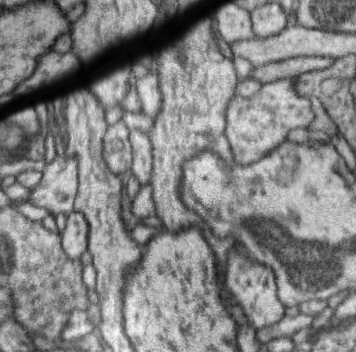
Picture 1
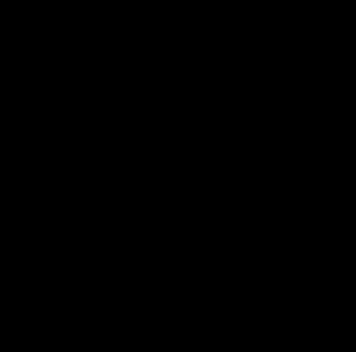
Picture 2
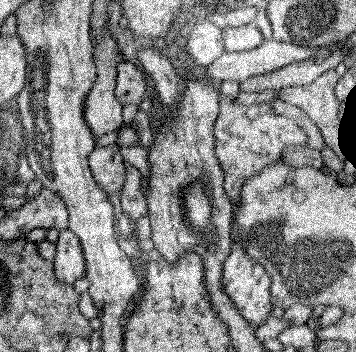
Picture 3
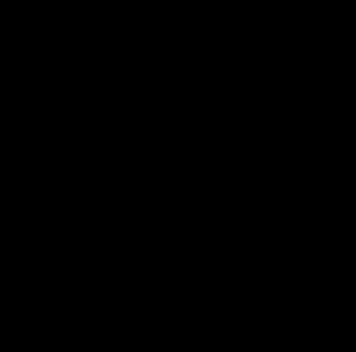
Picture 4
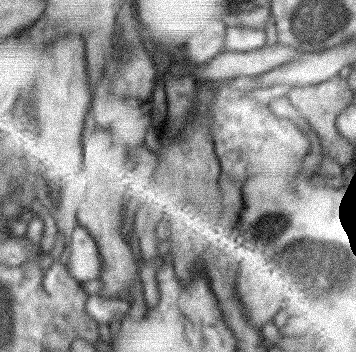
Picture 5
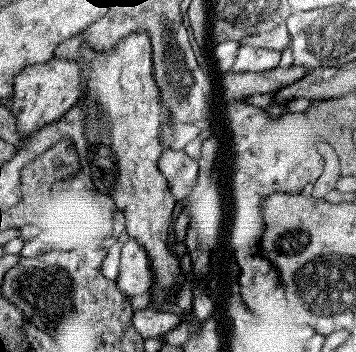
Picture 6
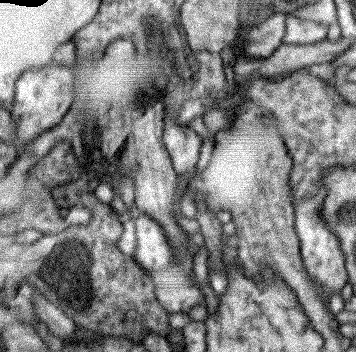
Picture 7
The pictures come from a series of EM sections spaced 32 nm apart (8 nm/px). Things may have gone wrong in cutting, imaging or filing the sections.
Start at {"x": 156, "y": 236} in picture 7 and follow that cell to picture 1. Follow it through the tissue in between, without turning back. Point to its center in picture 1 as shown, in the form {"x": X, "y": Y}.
{"x": 75, "y": 235}

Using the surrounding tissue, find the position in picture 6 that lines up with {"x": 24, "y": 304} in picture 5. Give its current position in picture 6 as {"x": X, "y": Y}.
{"x": 81, "y": 289}

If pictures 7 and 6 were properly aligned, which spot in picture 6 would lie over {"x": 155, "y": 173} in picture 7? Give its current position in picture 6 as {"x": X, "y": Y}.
{"x": 151, "y": 197}

